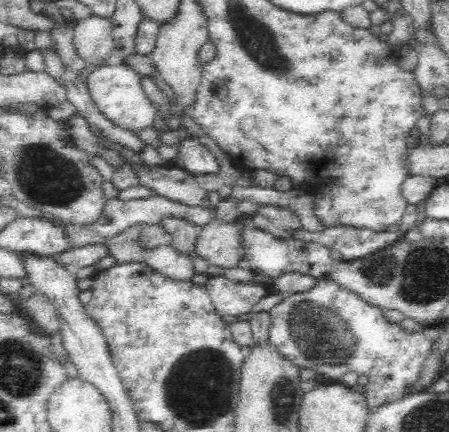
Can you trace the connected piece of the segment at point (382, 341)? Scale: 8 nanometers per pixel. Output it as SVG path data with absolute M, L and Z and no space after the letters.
M321 281L313 289L301 293L287 294L269 309L270 322L268 340L277 346L286 357L300 367L309 367L327 377L341 377L347 371L355 371L369 378L367 386L368 407L373 411L377 407L401 399L410 393L410 386L415 383L423 363L429 355L433 341L425 338L423 332L409 333L383 319L380 307L365 303L358 295L341 289L336 283Z

